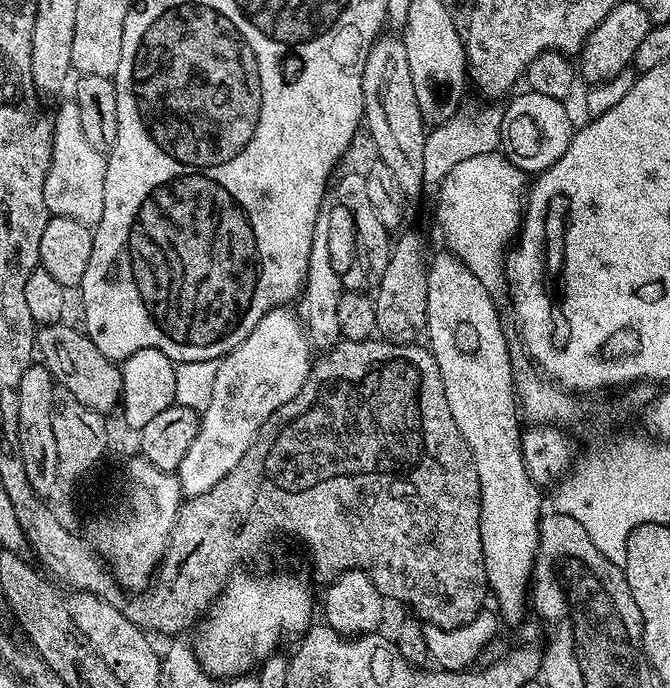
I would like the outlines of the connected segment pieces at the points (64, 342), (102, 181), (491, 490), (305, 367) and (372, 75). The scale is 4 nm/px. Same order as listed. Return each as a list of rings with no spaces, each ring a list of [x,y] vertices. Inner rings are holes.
[[[56,323],[41,325],[37,329],[36,344],[43,363],[59,387],[70,390],[78,402],[98,413],[108,414],[108,411],[117,409],[122,390],[120,367],[106,358],[90,338],[78,336]]]
[[[68,102],[54,116],[52,129],[52,165],[46,174],[44,197],[52,216],[65,216],[87,226],[96,225],[102,218],[102,202],[106,186],[105,153],[98,151],[86,140],[79,106]]]
[[[443,251],[436,257],[431,257],[428,266],[426,344],[432,357],[438,362],[442,386],[446,390],[446,403],[454,417],[454,426],[458,426],[458,434],[466,438],[466,446],[470,446],[470,454],[474,458],[474,470],[478,470],[480,533],[488,591],[494,600],[496,596],[496,604],[501,612],[499,615],[504,615],[510,623],[516,624],[523,618],[524,608],[526,612],[530,604],[532,567],[536,564],[536,550],[540,541],[541,489],[530,478],[522,454],[522,416],[518,411],[518,397],[514,391],[514,356],[508,353],[508,340],[504,337],[503,326],[500,325],[497,301],[458,257],[453,256],[451,251]]]
[[[281,306],[266,313],[248,337],[220,360],[214,392],[209,405],[200,412],[200,429],[178,469],[180,491],[185,497],[206,494],[218,486],[218,482],[242,462],[266,418],[270,418],[278,406],[286,406],[286,402],[302,390],[312,371],[314,356],[311,356],[310,341],[301,317],[288,311],[292,310]],[[241,376],[252,381],[241,384]]]
[[[388,35],[376,40],[366,58],[362,76],[364,126],[378,150],[379,161],[392,171],[405,197],[412,199],[426,188],[423,153],[428,126],[418,106],[404,42],[399,35]]]

